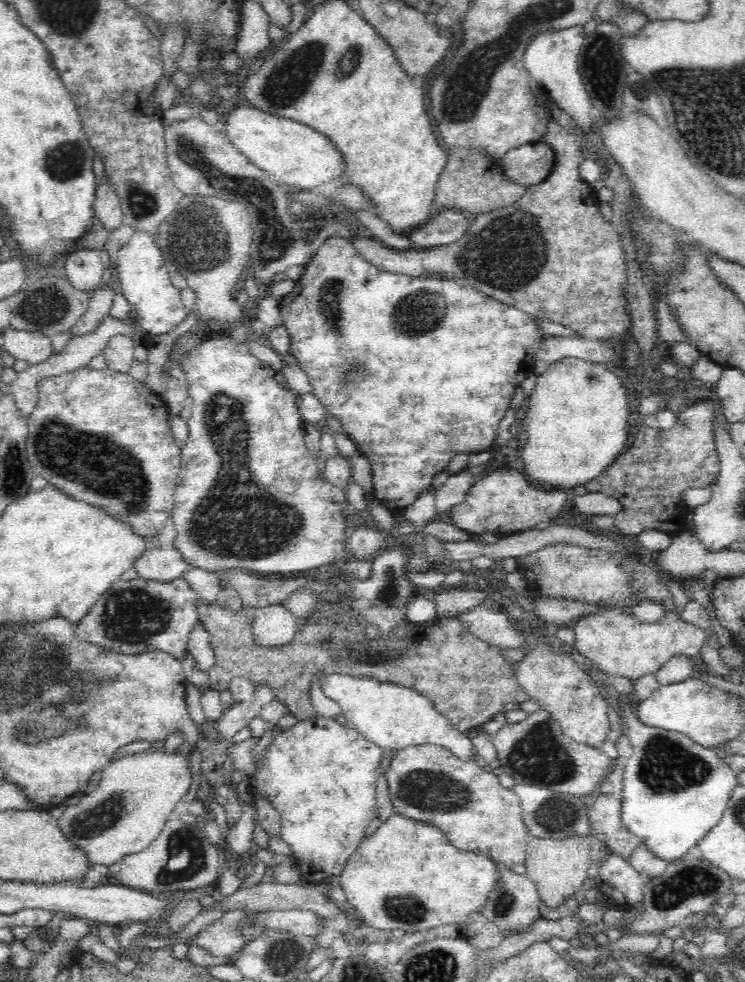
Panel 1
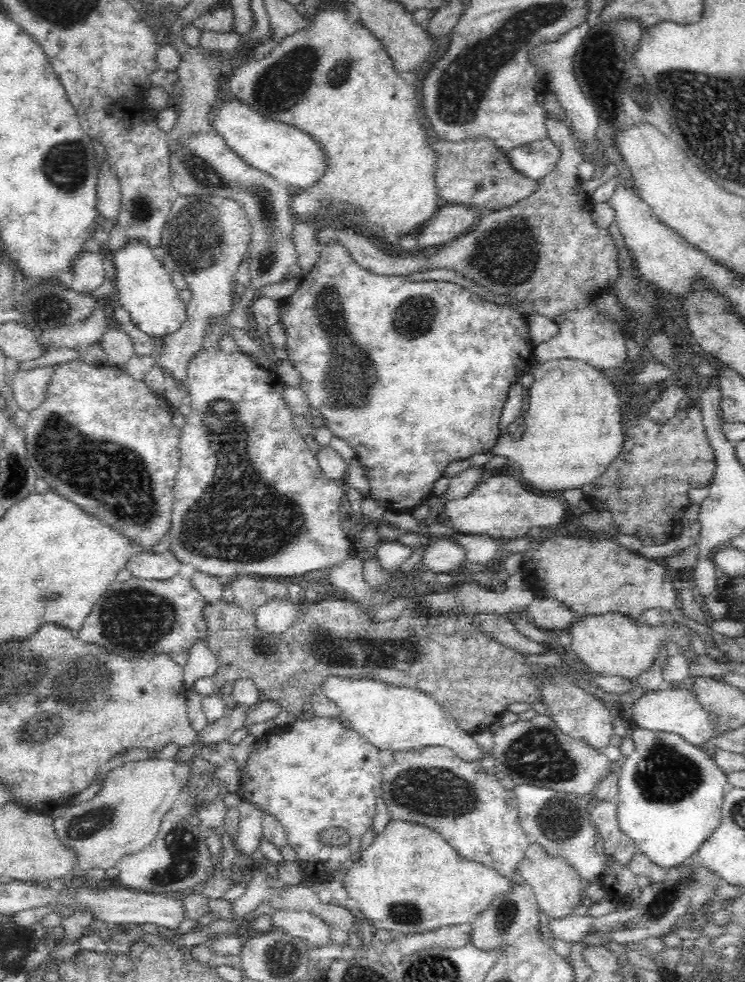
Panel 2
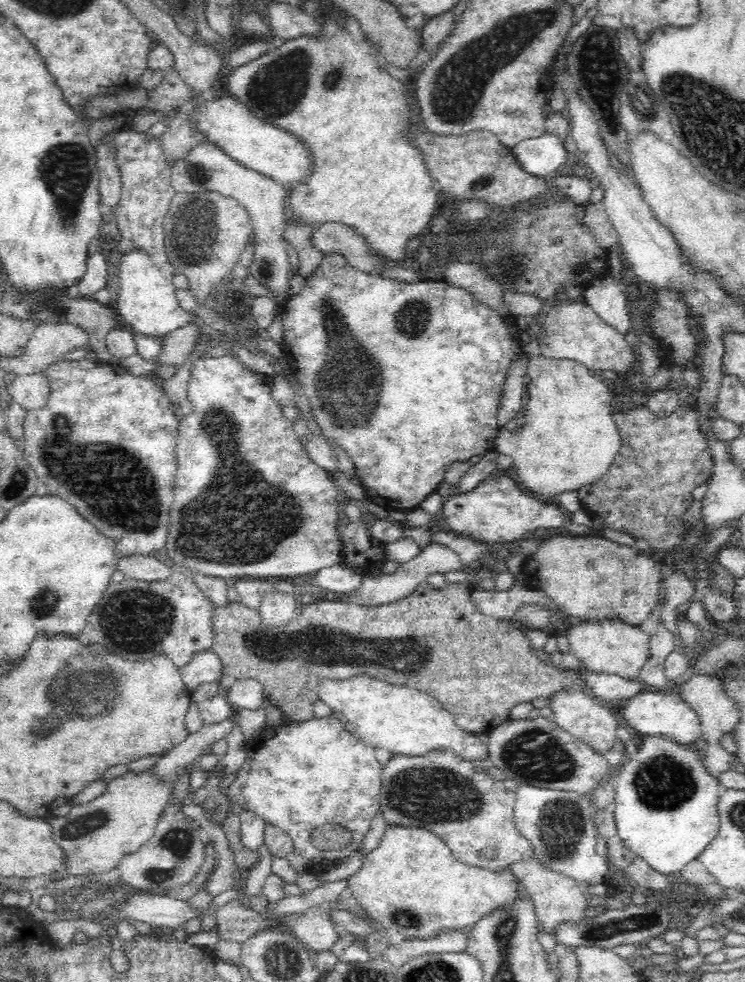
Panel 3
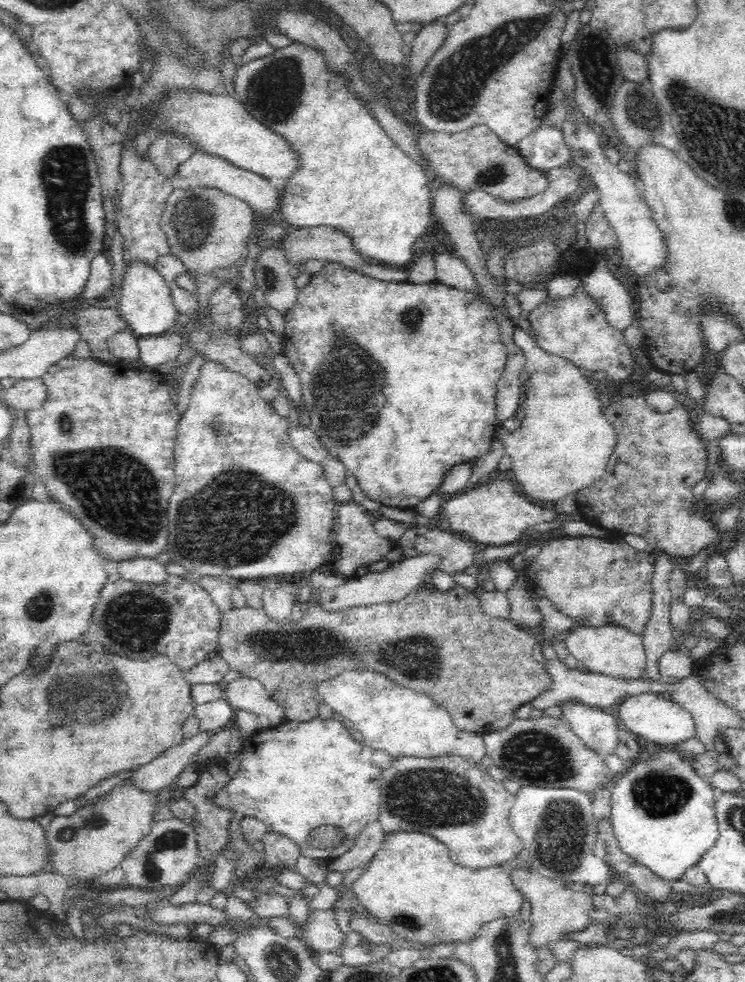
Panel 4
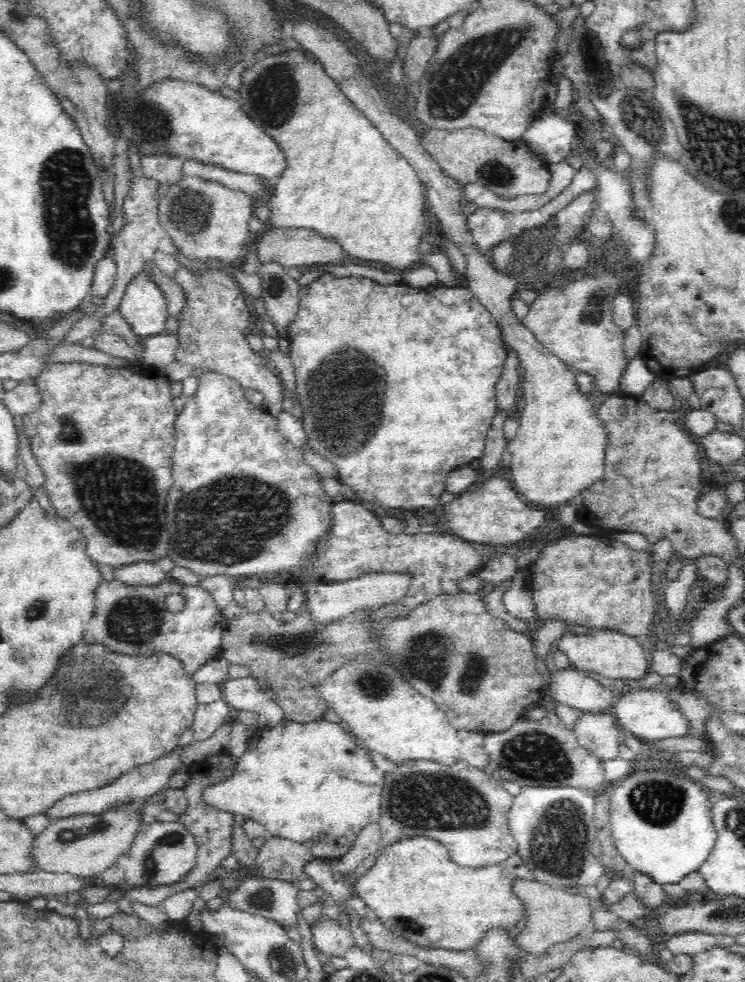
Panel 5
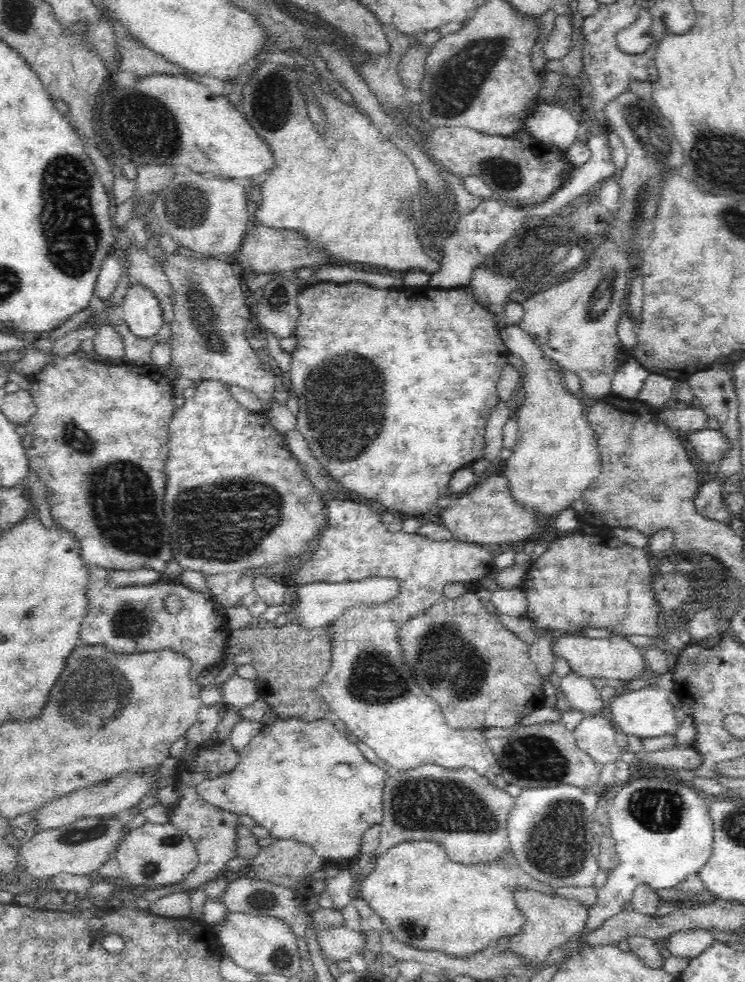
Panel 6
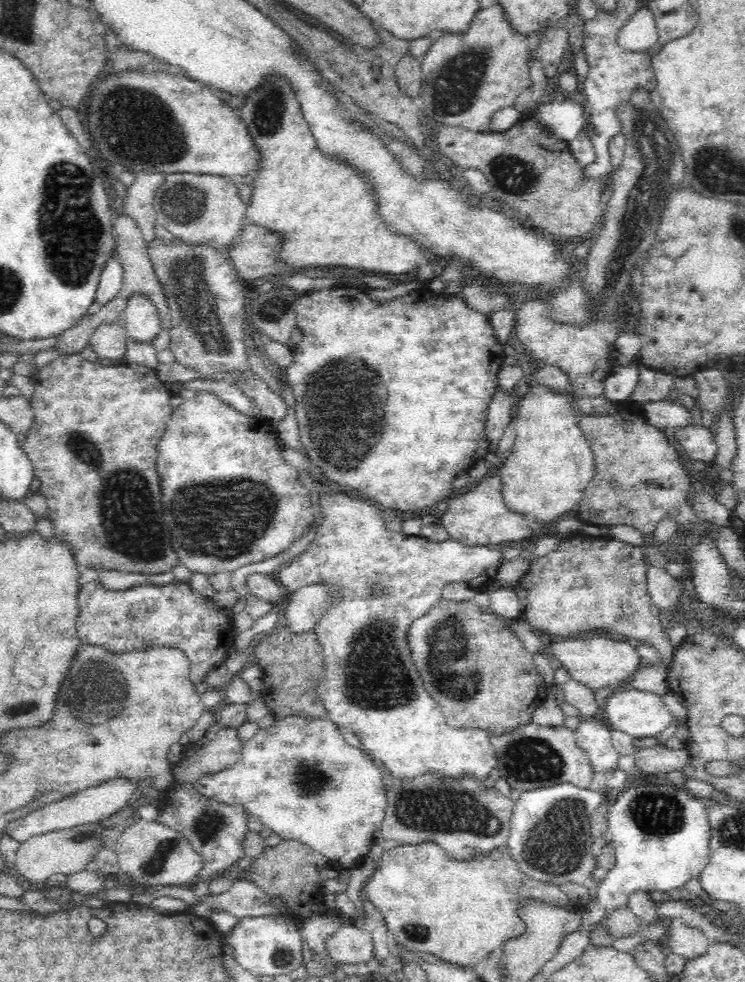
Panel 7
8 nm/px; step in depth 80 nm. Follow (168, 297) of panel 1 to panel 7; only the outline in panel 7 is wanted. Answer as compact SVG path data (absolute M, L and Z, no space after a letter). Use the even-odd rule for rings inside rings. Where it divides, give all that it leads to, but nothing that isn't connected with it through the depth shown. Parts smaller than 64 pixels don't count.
M132 294L123 315L127 334L135 341L150 343L162 330L158 307L144 294Z

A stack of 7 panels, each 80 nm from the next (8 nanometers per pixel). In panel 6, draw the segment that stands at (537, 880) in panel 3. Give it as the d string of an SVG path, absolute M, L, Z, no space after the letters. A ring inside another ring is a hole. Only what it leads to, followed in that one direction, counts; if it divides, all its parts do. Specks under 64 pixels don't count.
M530 887L518 889L515 900L525 917L525 924L522 930L511 938L509 950L522 955L529 966L542 964L555 946L572 941L576 934L584 932L587 926L589 906L584 906L578 900L570 900L558 894L543 894L542 891Z

